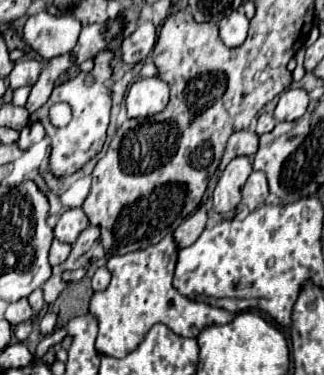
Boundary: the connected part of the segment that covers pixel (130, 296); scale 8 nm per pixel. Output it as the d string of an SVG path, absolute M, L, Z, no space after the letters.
M167 234L157 244L149 244L143 250L109 258L107 268L113 276L111 284L107 290L95 292L95 296L89 302L91 314L95 314L99 320L99 334L95 342L99 354L113 358L127 356L145 340L145 334L155 324L165 324L177 336L195 338L201 332L201 328L209 324L227 324L233 320L233 314L229 310L189 300L173 288L175 260L177 244L173 242L171 234Z

